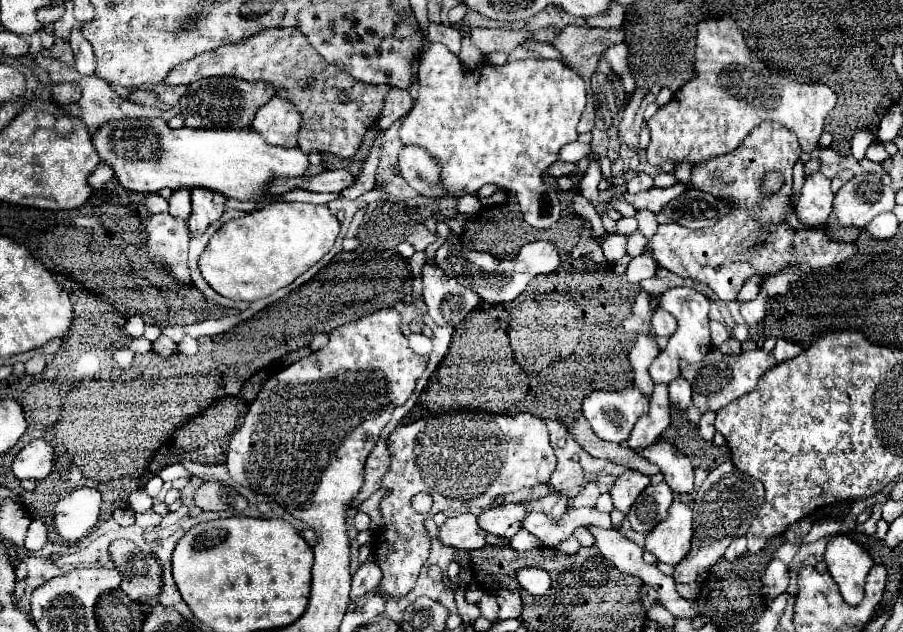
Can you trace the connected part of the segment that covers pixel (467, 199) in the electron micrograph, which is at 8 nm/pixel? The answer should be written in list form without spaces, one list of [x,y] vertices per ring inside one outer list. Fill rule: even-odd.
[[[467,194],[467,196],[457,198],[457,210],[459,210],[459,212],[465,212],[465,214],[469,214],[469,216],[475,216],[475,214],[481,210],[481,202],[479,202],[477,196]]]

